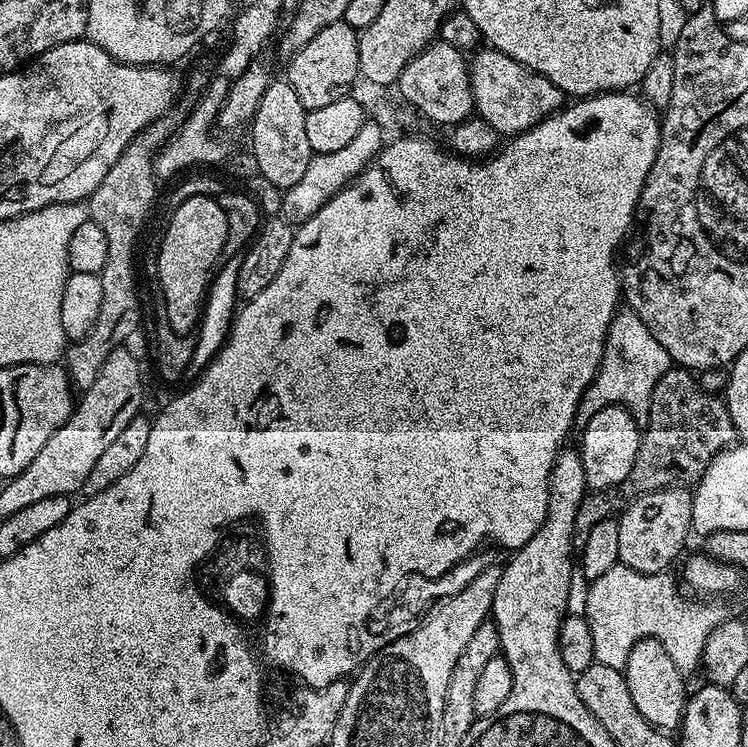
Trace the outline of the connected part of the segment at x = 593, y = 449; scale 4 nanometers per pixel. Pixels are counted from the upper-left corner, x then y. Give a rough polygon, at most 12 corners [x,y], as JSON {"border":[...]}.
{"border":[[605,403],[578,443],[589,489],[614,488],[638,458],[641,425]]}

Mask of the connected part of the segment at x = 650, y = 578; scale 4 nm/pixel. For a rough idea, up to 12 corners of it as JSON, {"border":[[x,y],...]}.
{"border":[[621,563],[587,585],[596,663],[623,669],[651,636],[704,653],[723,603]]}

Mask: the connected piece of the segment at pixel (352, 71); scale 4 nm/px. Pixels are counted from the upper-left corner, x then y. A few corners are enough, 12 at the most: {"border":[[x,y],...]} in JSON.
{"border":[[343,20],[287,61],[305,110],[349,95],[357,29]]}

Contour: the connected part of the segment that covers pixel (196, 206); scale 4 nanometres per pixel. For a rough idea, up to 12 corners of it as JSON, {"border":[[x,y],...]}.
{"border":[[219,199],[171,209],[154,271],[166,318],[197,331],[226,242]]}

